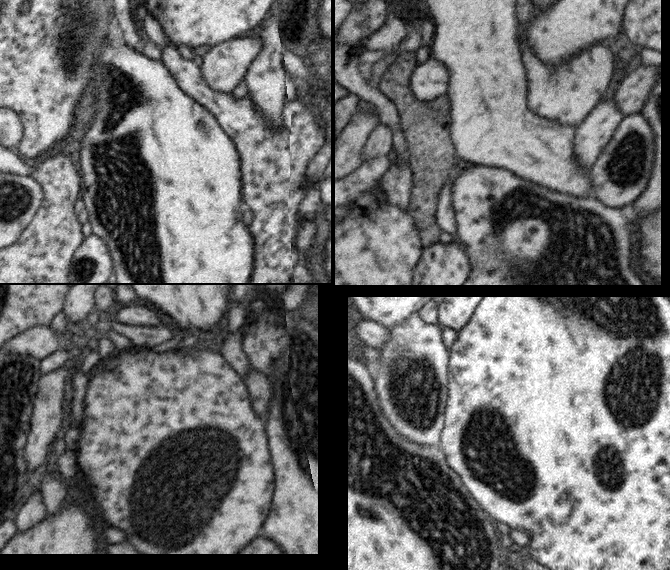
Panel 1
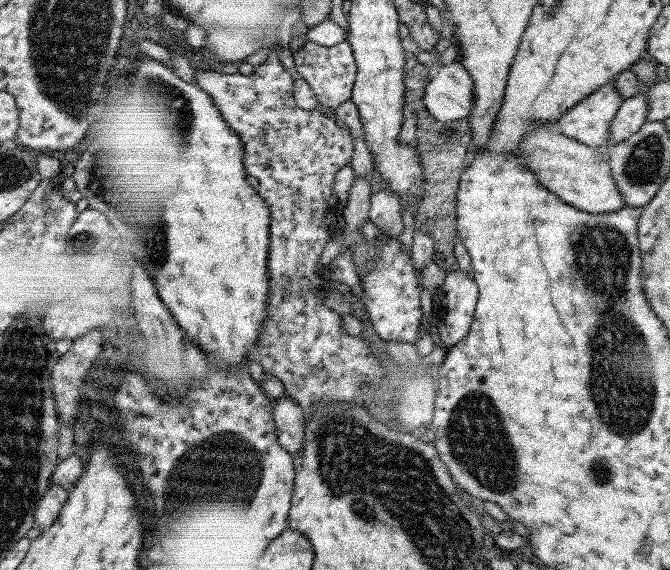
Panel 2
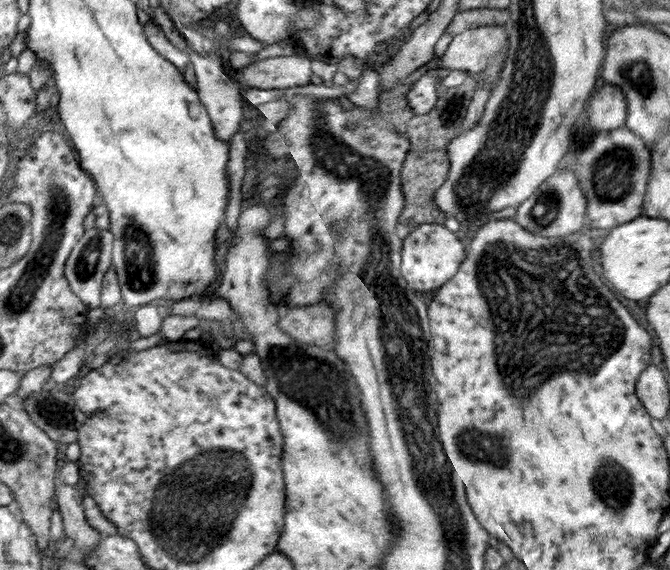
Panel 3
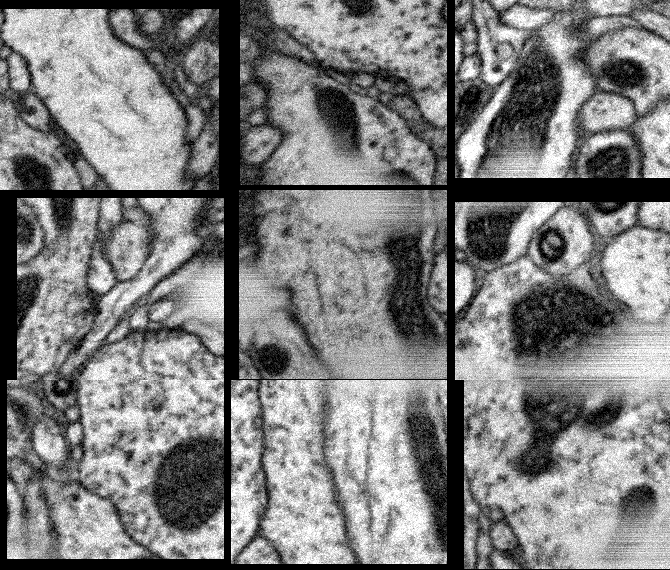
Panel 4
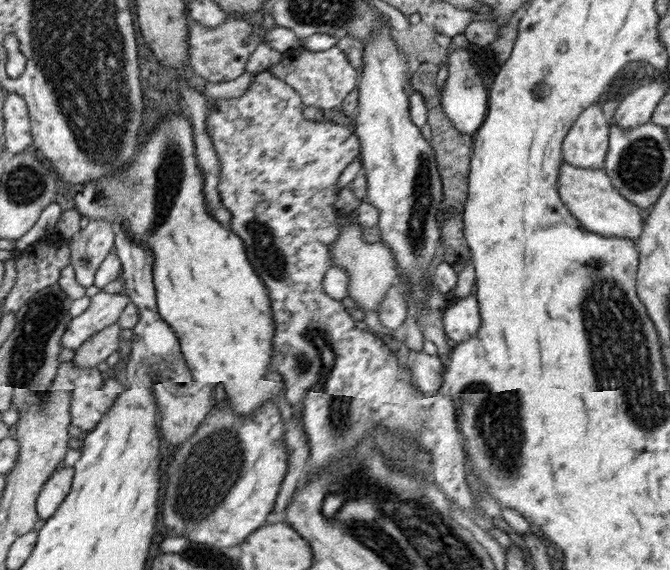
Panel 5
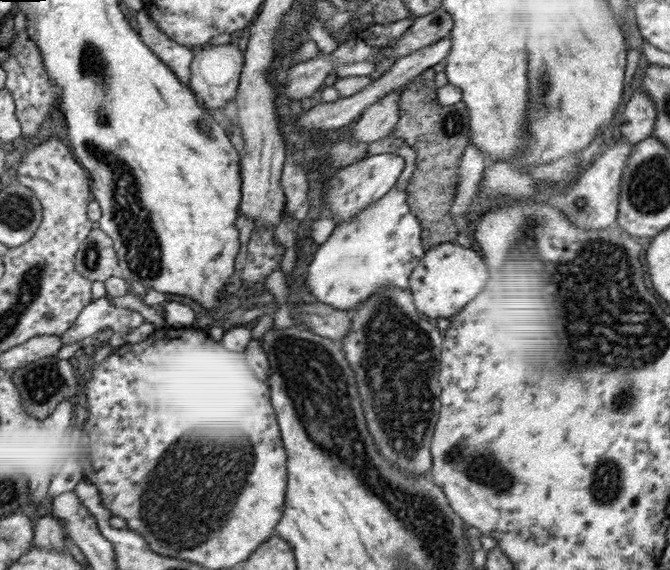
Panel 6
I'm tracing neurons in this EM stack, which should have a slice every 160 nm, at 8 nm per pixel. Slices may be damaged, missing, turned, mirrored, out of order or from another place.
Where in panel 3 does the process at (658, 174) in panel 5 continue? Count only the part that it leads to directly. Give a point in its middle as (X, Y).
(613, 172)

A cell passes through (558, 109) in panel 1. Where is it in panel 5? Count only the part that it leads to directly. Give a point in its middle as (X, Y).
(584, 144)

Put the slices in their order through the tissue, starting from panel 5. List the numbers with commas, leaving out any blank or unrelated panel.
5, 2, 1, 6, 3, 4

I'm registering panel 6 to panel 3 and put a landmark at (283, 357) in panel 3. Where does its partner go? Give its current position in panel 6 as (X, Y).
(268, 336)

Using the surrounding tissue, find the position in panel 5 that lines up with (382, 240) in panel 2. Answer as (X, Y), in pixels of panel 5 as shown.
(378, 243)

